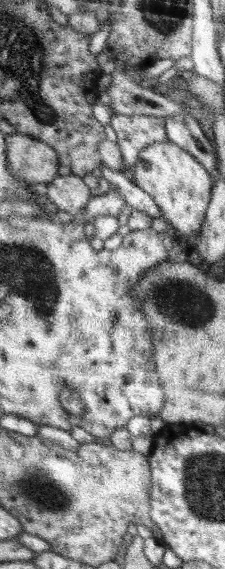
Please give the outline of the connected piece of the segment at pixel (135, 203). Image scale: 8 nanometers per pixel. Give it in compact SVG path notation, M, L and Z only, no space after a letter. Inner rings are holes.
M102 164L100 169L103 174L102 177L114 186L117 193L125 199L126 203L129 204L133 210L144 212L152 219L155 216L161 218L161 211L159 211L159 207L155 205L155 201L151 199L151 196L141 190L133 181L129 180L123 172L120 170L111 170L111 168L105 164Z

